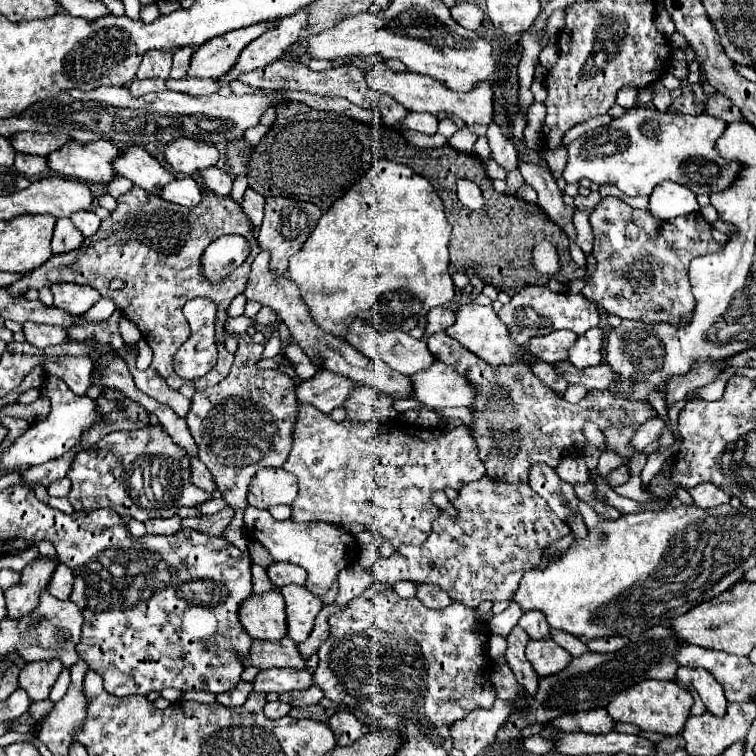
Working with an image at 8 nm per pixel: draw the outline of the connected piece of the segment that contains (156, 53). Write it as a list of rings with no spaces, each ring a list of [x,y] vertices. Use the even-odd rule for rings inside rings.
[[[150,50],[144,54],[142,64],[136,72],[136,80],[144,80],[144,78],[168,78],[172,66],[172,52],[170,50]]]

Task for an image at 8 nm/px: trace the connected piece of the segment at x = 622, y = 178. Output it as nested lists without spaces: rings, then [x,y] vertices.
[[[634,106],[626,110],[624,116],[610,122],[610,126],[594,128],[582,134],[578,140],[568,144],[568,162],[564,168],[564,180],[568,184],[576,184],[582,178],[588,178],[592,184],[614,184],[628,196],[648,196],[650,190],[662,180],[674,180],[678,184],[688,186],[694,194],[710,194],[714,190],[724,190],[738,174],[740,166],[736,162],[726,162],[718,156],[714,142],[722,136],[726,122],[708,116],[688,116],[688,114],[662,114],[654,108]]]

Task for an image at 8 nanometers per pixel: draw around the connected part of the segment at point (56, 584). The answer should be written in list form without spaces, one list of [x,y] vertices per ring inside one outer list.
[[[58,564],[50,582],[48,582],[48,592],[52,596],[56,596],[58,600],[68,600],[68,596],[72,592],[72,582],[74,582],[72,570],[64,564]]]

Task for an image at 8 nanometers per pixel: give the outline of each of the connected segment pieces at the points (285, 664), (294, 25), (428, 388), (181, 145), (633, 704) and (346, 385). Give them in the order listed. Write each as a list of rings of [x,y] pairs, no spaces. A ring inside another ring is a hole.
[[[288,636],[268,642],[268,640],[252,640],[250,654],[242,658],[244,666],[256,666],[260,670],[266,668],[306,668],[306,660],[298,654],[296,642],[290,642]]]
[[[304,8],[292,14],[290,18],[276,20],[272,30],[266,30],[262,36],[252,40],[242,50],[238,64],[228,74],[224,74],[220,82],[236,80],[240,72],[250,72],[250,70],[268,66],[270,62],[284,56],[284,50],[288,50],[288,46],[292,46],[300,38],[302,30],[308,28],[308,16],[310,16],[310,10]]]
[[[434,362],[430,370],[410,376],[410,380],[414,382],[414,398],[430,410],[472,406],[478,396],[468,378],[442,362]]]
[[[176,138],[162,146],[164,158],[168,164],[184,174],[192,174],[194,170],[204,170],[218,162],[218,150],[210,144],[192,140],[192,138]]]
[[[646,680],[640,682],[624,692],[620,692],[608,706],[608,714],[616,722],[630,722],[636,724],[642,730],[660,732],[664,736],[676,736],[682,732],[682,726],[688,718],[688,712],[692,708],[692,694],[678,686],[676,682],[664,682],[664,680]]]
[[[320,370],[312,380],[300,382],[296,388],[296,398],[300,404],[322,408],[324,414],[330,414],[334,408],[342,406],[350,388],[358,386],[350,378],[338,376],[330,370]]]

